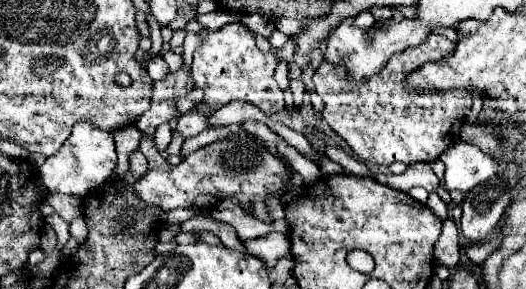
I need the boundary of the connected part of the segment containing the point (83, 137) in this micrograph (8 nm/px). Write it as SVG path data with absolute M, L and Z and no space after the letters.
M76 122L70 138L62 144L62 148L54 156L46 158L46 162L42 164L40 180L48 192L84 196L98 188L100 184L104 184L104 180L112 174L114 164L116 164L114 136L88 122Z

